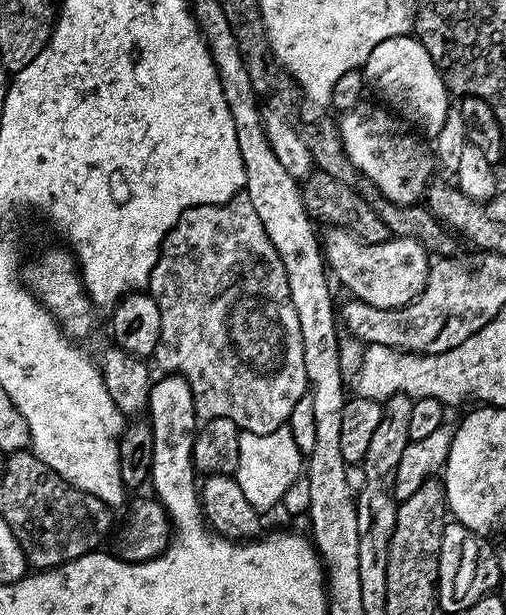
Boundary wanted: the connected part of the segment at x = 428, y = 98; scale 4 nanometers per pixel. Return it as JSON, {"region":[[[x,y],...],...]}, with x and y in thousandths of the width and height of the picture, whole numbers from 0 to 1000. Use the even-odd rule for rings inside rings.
{"region":[[[806,55],[785,62],[761,62],[761,68],[737,75],[737,88],[729,88],[729,94],[713,115],[723,141],[731,148],[735,143],[751,156],[747,161],[779,187],[794,192],[814,210],[826,211],[838,223],[858,224],[868,216],[887,180],[887,171],[883,171],[887,151],[872,120],[864,114],[864,107],[856,101],[856,94],[848,94],[840,75],[818,57]]]}

